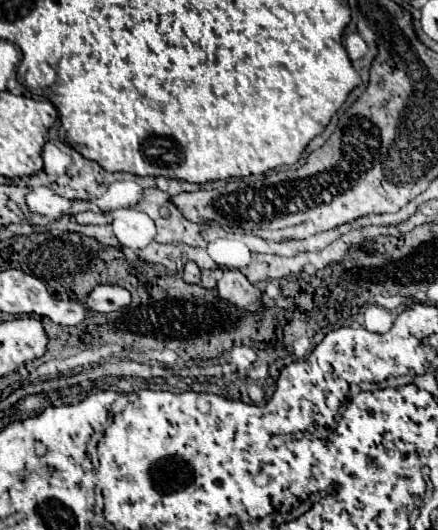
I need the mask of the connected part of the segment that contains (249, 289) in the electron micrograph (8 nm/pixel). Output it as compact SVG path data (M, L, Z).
M222 270L218 280L218 294L220 298L226 298L226 302L234 302L244 310L260 310L262 292L254 284L250 284L240 270Z

